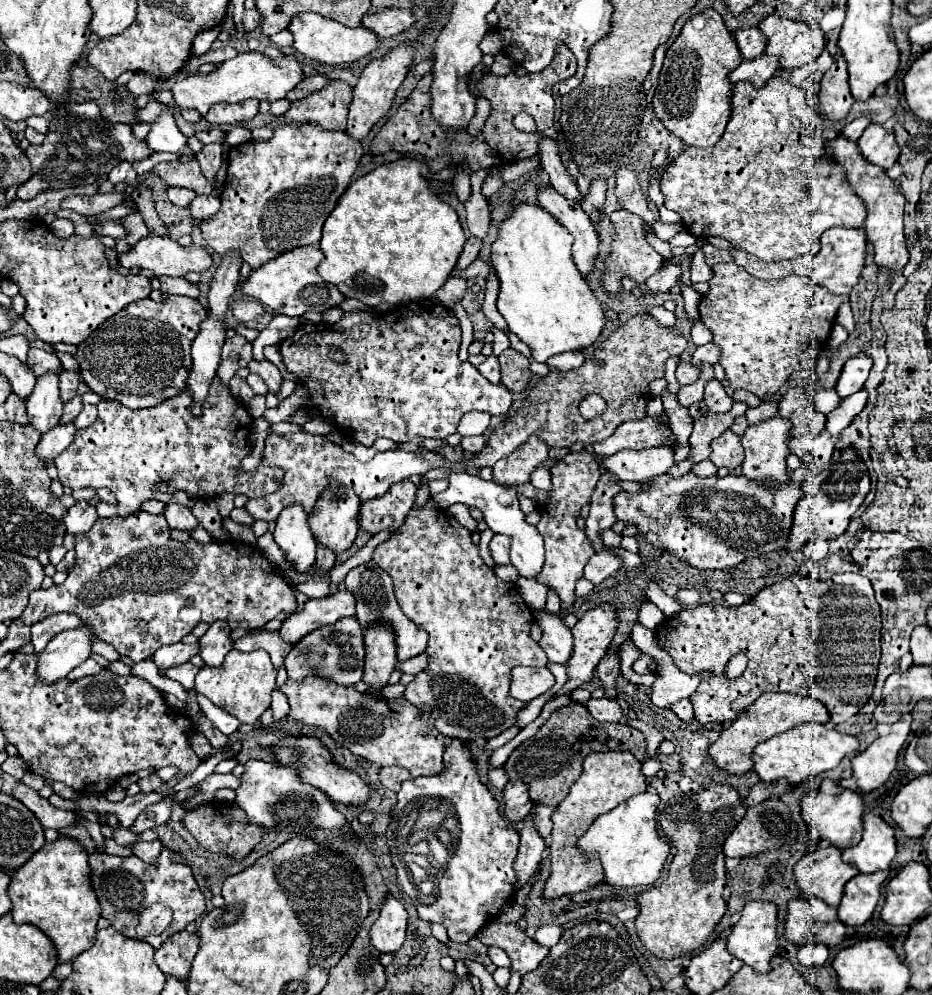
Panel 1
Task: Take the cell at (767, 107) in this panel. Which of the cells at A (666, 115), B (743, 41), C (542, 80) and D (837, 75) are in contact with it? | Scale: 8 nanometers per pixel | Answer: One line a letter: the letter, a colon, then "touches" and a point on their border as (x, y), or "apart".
A: touches (724, 128)
B: apart
C: apart
D: touches (820, 116)

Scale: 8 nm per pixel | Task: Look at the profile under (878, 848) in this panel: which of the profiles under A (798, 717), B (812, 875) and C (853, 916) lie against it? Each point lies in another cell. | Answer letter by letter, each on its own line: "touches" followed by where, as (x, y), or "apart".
A: apart
B: touches (848, 864)
C: touches (873, 872)

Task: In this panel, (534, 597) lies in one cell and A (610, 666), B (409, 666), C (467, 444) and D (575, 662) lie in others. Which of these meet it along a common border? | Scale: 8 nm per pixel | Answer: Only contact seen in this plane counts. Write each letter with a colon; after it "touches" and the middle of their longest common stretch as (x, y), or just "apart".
A: apart
B: apart
C: apart
D: apart

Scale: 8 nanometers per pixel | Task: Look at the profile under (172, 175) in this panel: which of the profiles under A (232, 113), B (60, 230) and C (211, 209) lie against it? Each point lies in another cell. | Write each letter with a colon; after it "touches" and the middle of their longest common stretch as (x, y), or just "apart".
A: apart
B: apart
C: touches (207, 193)

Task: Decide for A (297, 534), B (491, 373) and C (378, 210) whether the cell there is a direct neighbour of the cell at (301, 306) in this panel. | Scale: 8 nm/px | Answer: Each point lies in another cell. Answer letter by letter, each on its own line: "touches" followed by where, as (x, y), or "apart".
A: apart
B: apart
C: touches (323, 277)

